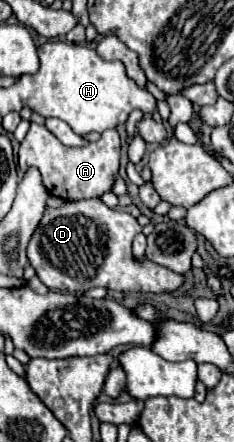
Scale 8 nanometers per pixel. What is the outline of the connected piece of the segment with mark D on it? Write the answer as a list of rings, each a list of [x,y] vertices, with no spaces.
[[[100,199],[66,203],[60,209],[46,209],[28,245],[28,259],[42,283],[52,291],[82,293],[92,287],[112,291],[166,293],[184,285],[184,275],[168,271],[148,259],[138,263],[132,257],[132,239],[142,227],[126,211],[110,209]]]

